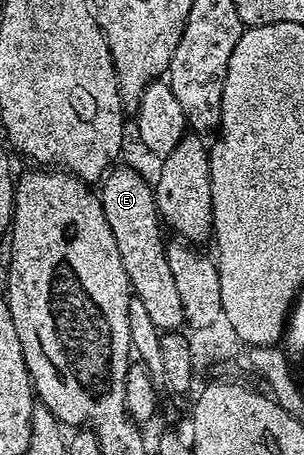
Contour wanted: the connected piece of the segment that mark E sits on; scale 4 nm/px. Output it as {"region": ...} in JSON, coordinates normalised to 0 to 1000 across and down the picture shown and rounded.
{"region":[[[375,360],[372,369],[326,400],[326,431],[339,473],[352,473],[352,490],[365,499],[365,516],[378,516],[378,543],[391,543],[391,560],[405,569],[405,596],[418,596],[424,633],[434,651],[451,653],[497,699],[497,710],[523,727],[582,727],[609,714],[602,666],[589,659],[589,640],[576,631],[576,611],[563,604],[563,585],[549,580],[546,523],[530,523],[536,488],[516,464],[516,426],[507,409],[477,400],[477,389],[451,371],[424,363]]]}

